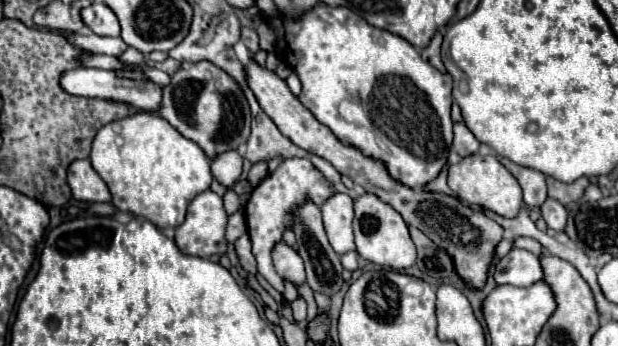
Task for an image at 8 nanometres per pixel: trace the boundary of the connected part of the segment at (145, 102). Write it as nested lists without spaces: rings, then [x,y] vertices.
[[[72,68],[62,72],[60,76],[60,86],[64,92],[72,94],[72,96],[84,96],[84,98],[104,98],[104,100],[118,100],[124,104],[130,104],[138,110],[156,110],[156,106],[160,106],[160,98],[162,98],[162,88],[156,86],[150,80],[140,80],[140,82],[132,82],[128,78],[116,78],[116,72],[112,70],[100,70],[100,68]]]

